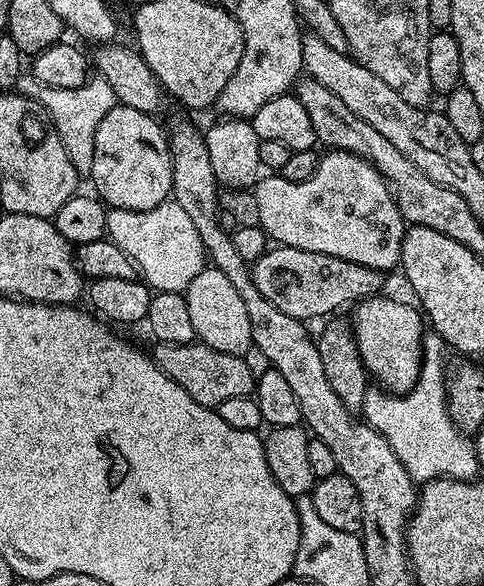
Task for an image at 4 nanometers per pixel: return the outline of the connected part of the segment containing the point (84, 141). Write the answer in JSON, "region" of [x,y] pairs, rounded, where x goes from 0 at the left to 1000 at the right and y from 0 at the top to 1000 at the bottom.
{"region":[[[52,128],[39,140],[39,152],[52,164],[72,167],[101,191],[114,224],[122,224],[122,237],[130,237],[130,251],[138,251],[138,265],[161,297],[190,297],[196,224],[205,224],[213,196],[246,177],[238,155],[229,155],[229,142],[221,142],[221,135],[207,128],[192,128],[180,142],[171,142],[171,148],[97,148],[64,128]]]}

